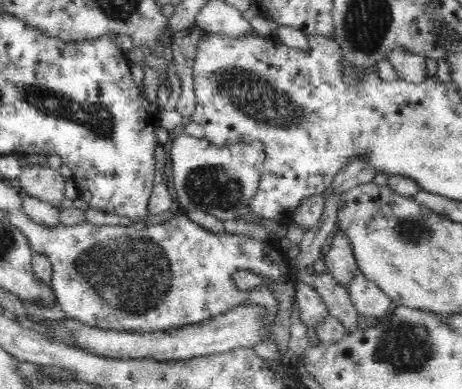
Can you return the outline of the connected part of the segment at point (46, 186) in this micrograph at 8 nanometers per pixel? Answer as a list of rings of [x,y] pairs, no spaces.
[[[24,167],[18,183],[26,198],[38,198],[54,207],[65,198],[65,179],[56,169],[50,167]]]

